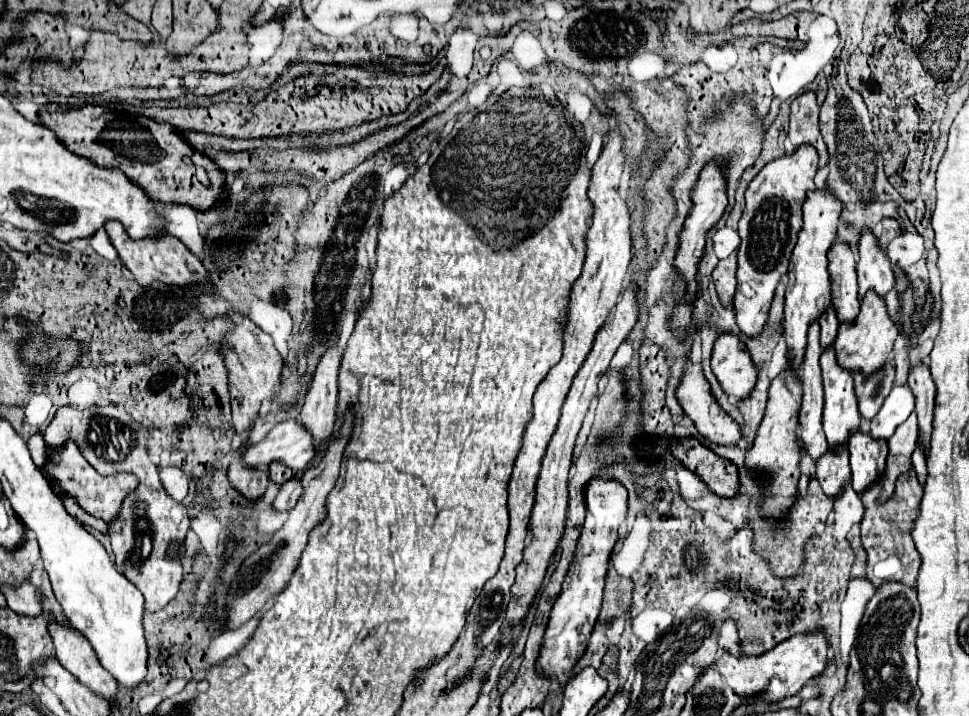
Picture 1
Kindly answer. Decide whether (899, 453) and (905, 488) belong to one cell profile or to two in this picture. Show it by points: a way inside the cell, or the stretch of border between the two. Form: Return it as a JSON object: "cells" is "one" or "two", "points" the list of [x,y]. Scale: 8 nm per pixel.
{"cells":"two","points":[[882,482],[882,492],[878,500],[879,502],[886,502],[889,498],[893,497],[900,475],[907,473],[912,467]]}

